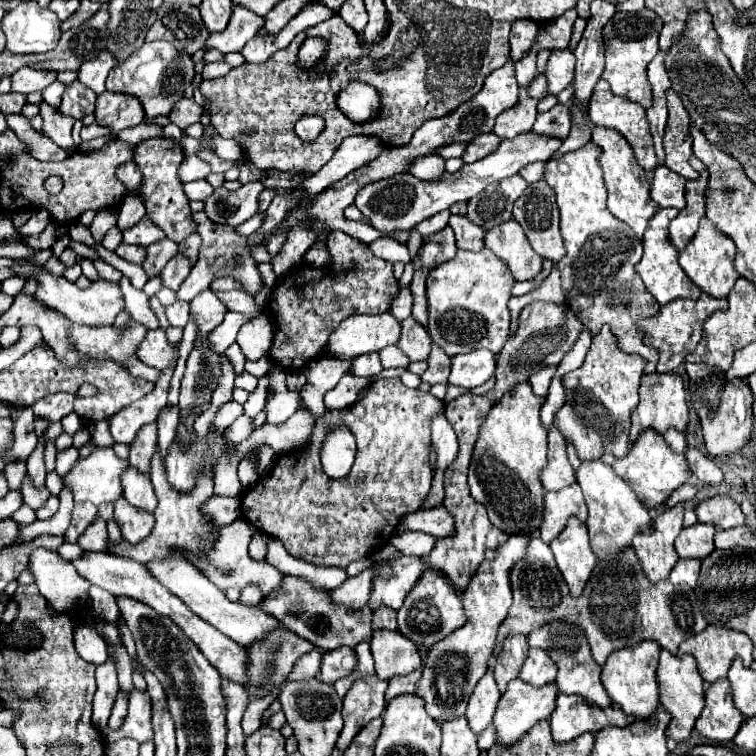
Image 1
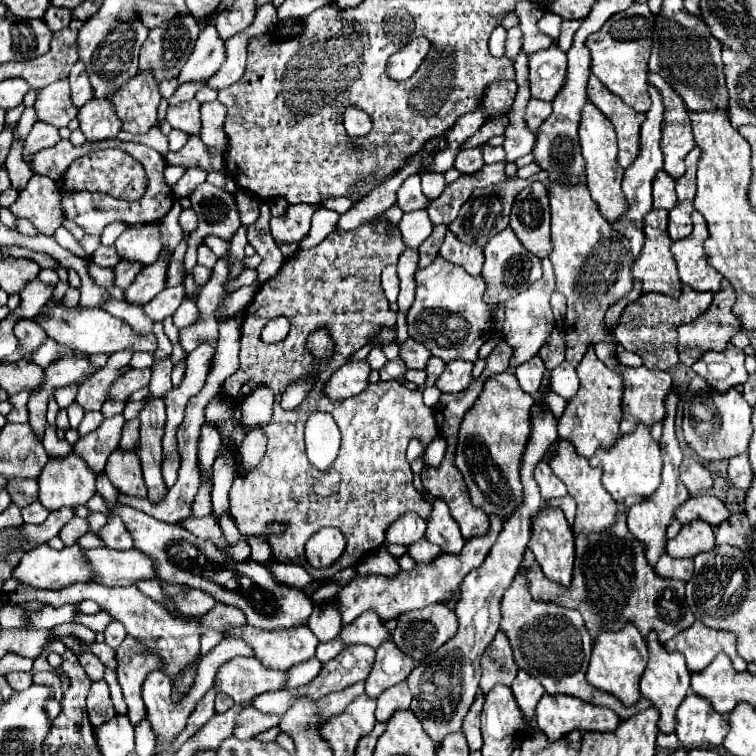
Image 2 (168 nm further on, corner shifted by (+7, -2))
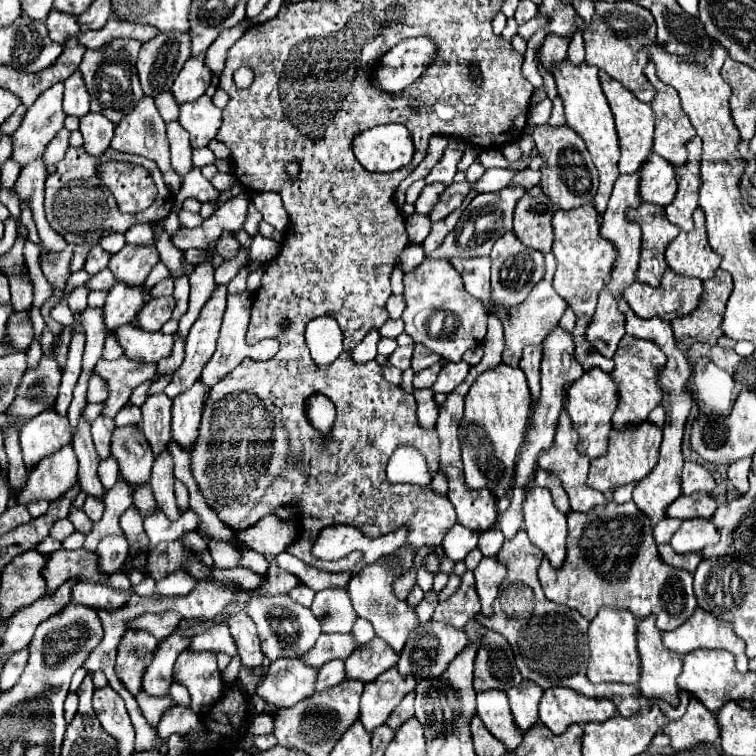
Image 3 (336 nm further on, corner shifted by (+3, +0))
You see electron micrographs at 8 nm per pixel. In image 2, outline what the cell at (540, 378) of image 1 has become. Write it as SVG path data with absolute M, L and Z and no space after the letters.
M533 356L529 362L523 362L515 368L517 380L521 384L521 388L531 394L533 398L539 396L539 386L543 380L543 372L545 372L545 364L541 362L539 356Z

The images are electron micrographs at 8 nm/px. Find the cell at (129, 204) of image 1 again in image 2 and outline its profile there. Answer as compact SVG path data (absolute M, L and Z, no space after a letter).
M113 222L113 224L109 224L105 230L103 230L103 234L101 234L101 244L103 246L111 246L115 240L117 240L117 236L123 232L123 230L127 230L129 228L129 224L125 224L125 222Z

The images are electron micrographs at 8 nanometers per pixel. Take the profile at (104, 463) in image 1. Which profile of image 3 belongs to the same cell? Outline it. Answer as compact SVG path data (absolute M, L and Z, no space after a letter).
M73 446L43 458L37 466L27 468L27 482L15 490L15 502L27 506L35 500L57 500L77 482L77 458Z

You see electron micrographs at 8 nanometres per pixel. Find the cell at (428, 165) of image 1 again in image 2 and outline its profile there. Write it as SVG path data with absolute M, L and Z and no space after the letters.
M423 172L421 174L421 184L423 184L425 196L437 198L445 188L445 178L439 172Z

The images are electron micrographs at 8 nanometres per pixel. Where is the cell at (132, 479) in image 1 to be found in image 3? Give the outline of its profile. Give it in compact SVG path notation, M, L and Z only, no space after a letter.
M139 426L115 428L111 436L111 456L117 458L119 472L129 484L149 480L155 456Z

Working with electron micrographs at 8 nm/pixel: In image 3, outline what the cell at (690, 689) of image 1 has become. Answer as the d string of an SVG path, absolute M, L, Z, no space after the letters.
M645 616L641 620L637 620L637 650L639 650L639 658L641 658L641 678L639 678L639 692L645 698L661 698L665 702L669 702L671 706L677 706L677 676L681 674L681 656L677 656L675 652L669 652L663 644L661 644L661 632L655 626L655 616Z

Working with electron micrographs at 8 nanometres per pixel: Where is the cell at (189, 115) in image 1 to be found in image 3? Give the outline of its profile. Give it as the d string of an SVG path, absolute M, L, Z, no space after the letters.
M201 96L195 102L181 106L179 122L189 132L191 146L201 148L215 138L221 126L221 110L211 102L209 96Z

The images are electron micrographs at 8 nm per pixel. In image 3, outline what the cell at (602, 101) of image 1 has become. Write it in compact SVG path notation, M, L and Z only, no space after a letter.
M599 72L599 80L603 86L603 92L607 96L607 102L611 106L611 112L615 116L615 130L621 146L621 158L619 158L619 172L621 174L635 174L637 168L645 164L645 160L651 156L653 148L653 132L655 132L655 120L653 110L649 104L635 98L633 92L629 92L625 86L621 86L617 80L613 80L607 72Z

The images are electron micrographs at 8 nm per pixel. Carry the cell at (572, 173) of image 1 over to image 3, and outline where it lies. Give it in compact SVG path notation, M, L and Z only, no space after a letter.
M591 204L575 208L573 212L555 212L553 216L553 254L557 258L557 272L553 286L557 294L571 306L571 310L577 316L577 326L573 330L575 340L575 356L585 366L585 370L591 366L589 358L589 344L585 344L585 328L589 326L589 320L597 306L597 296L603 288L603 284L609 282L609 272L613 268L615 260L615 248L609 244L609 240L603 240L599 234L597 224L597 212Z

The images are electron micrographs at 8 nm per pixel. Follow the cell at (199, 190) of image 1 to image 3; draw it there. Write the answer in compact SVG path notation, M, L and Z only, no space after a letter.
M195 148L193 150L193 166L197 168L203 168L207 164L213 164L215 162L215 156L209 148Z

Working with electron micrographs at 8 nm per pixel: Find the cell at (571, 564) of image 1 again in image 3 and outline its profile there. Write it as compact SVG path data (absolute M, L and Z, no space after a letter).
M539 486L527 490L523 502L525 532L529 540L543 550L553 568L559 568L565 560L565 538L567 538L567 518L557 512L551 492Z

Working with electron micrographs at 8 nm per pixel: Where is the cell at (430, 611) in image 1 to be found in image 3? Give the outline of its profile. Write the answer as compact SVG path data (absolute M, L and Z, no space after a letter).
M425 622L421 624L421 628L417 628L417 632L413 632L413 636L409 636L409 644L405 644L397 670L401 676L413 676L417 680L423 678L441 678L449 666L449 662L465 650L465 646L469 644L469 640L465 640L465 632L459 628L453 628L449 624L443 622Z

